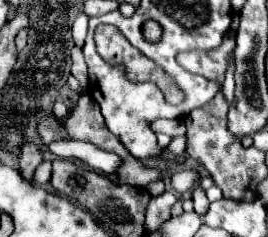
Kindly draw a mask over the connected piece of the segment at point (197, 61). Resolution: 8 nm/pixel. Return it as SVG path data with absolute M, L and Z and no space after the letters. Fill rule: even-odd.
M229 32L217 50L183 52L177 56L177 62L193 74L205 74L205 78L211 78L217 84L223 84L223 76L225 76L225 68L227 68L227 56L233 48L235 48L235 36L233 36L233 32Z

